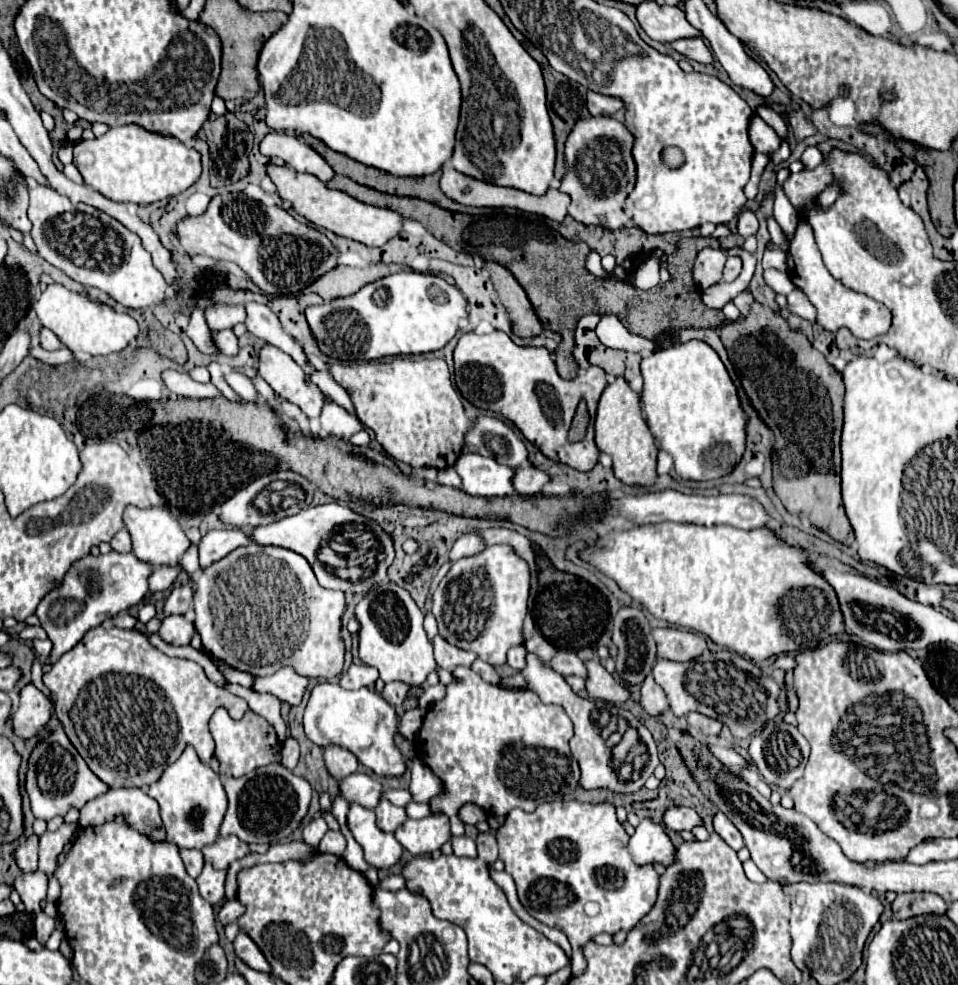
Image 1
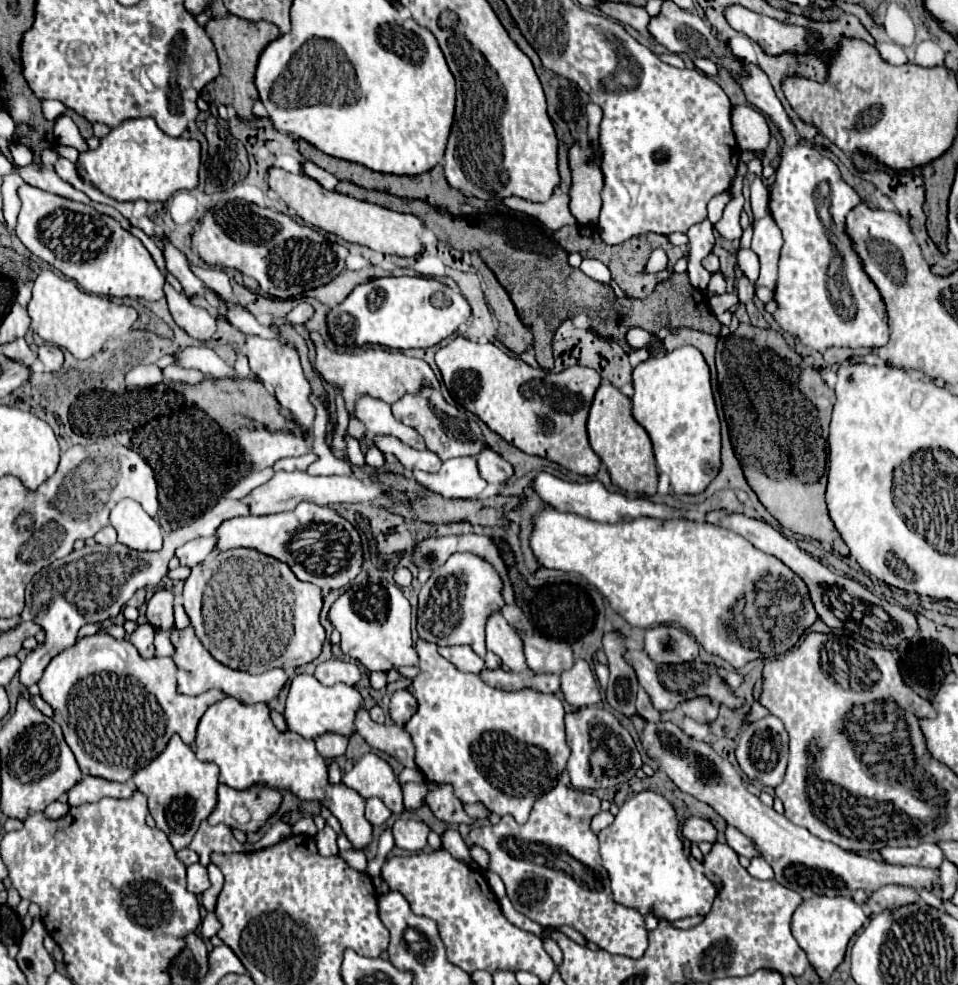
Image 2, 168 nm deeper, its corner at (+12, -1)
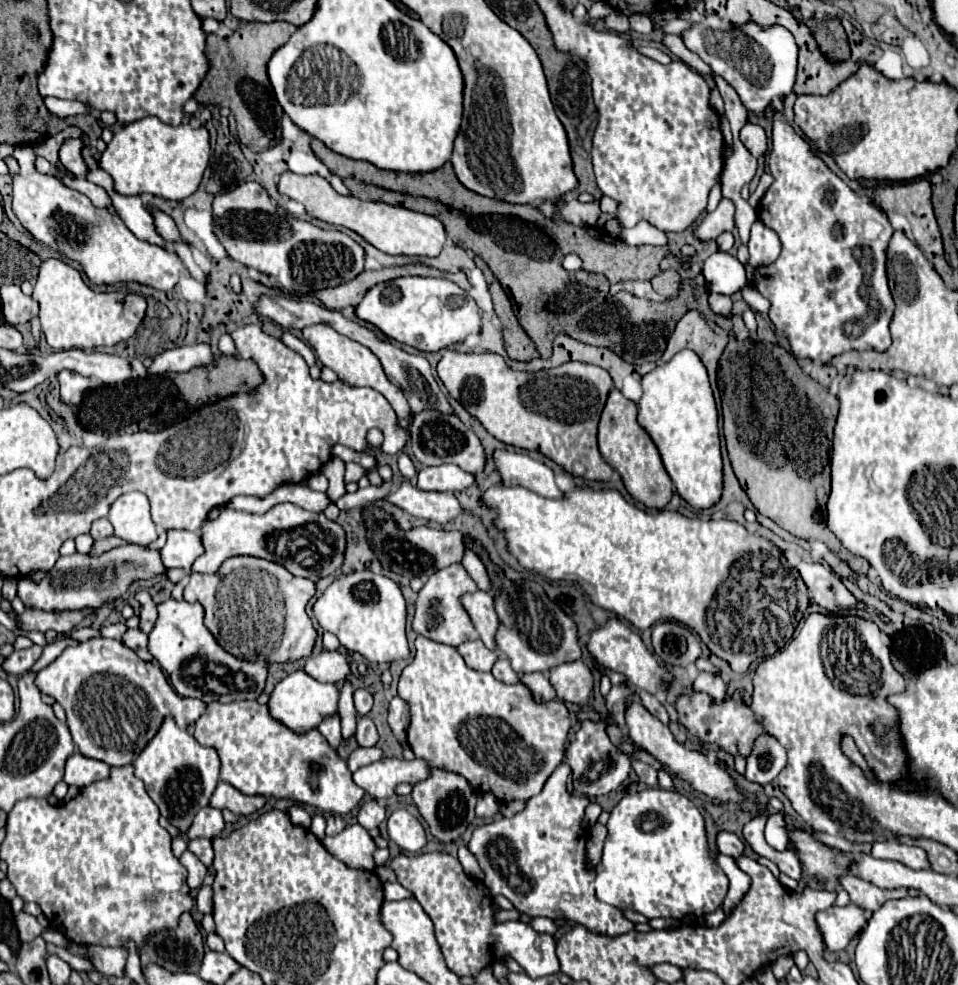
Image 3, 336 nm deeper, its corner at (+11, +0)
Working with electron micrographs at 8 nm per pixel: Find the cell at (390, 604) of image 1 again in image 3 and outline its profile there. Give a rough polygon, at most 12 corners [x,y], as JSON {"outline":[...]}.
{"outline":[[350,572],[314,616],[370,662],[410,658],[398,584]]}

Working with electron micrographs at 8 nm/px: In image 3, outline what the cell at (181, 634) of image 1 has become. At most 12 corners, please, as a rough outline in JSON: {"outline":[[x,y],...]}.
{"outline":[[140,628],[128,630],[122,642],[142,660],[152,662],[148,634]]}

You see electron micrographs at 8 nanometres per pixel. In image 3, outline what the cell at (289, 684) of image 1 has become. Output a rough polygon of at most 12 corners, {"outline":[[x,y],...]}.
{"outline":[[168,598],[148,648],[180,696],[256,700],[268,668],[232,658],[202,606]]}

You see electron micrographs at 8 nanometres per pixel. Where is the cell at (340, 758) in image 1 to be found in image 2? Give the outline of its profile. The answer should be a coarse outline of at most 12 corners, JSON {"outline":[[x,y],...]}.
{"outline":[[325,733],[315,739],[325,759],[337,759],[347,749],[347,737]]}

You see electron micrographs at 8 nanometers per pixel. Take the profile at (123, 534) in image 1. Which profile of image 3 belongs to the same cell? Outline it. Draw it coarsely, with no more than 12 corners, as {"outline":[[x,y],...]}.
{"outline":[[106,518],[92,524],[90,536],[94,540],[112,538],[114,530]]}

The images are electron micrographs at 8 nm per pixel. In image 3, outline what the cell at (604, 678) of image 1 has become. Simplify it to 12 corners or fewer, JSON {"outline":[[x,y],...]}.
{"outline":[[582,660],[552,668],[560,700],[594,704],[594,676]]}

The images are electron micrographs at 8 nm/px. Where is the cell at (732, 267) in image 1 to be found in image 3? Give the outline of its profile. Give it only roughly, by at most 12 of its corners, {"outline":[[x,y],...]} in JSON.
{"outline":[[710,292],[708,302],[716,314],[728,316],[730,296]]}

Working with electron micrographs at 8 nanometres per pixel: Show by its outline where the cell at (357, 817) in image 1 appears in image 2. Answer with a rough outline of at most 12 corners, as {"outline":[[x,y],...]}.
{"outline":[[225,697],[195,753],[233,789],[263,783],[317,801],[357,849],[365,799],[329,783],[315,741],[277,731],[265,703]]}

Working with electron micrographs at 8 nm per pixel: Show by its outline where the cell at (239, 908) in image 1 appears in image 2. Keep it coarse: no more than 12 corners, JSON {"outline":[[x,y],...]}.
{"outline":[[207,913],[201,923],[201,935],[213,937],[221,929],[215,913]]}

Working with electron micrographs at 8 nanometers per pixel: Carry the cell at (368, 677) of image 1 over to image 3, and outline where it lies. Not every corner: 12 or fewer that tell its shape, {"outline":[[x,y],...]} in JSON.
{"outline":[[324,650],[304,670],[318,682],[342,684],[350,678],[344,654]]}

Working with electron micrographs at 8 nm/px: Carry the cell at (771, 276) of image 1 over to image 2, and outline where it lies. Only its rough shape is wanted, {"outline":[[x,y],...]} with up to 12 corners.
{"outline":[[771,215],[753,221],[761,263],[755,287],[773,291],[783,237]]}

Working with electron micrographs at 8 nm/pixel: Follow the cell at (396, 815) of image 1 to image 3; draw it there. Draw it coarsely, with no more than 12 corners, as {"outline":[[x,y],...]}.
{"outline":[[376,800],[358,808],[360,826],[370,830],[386,820],[386,812]]}

